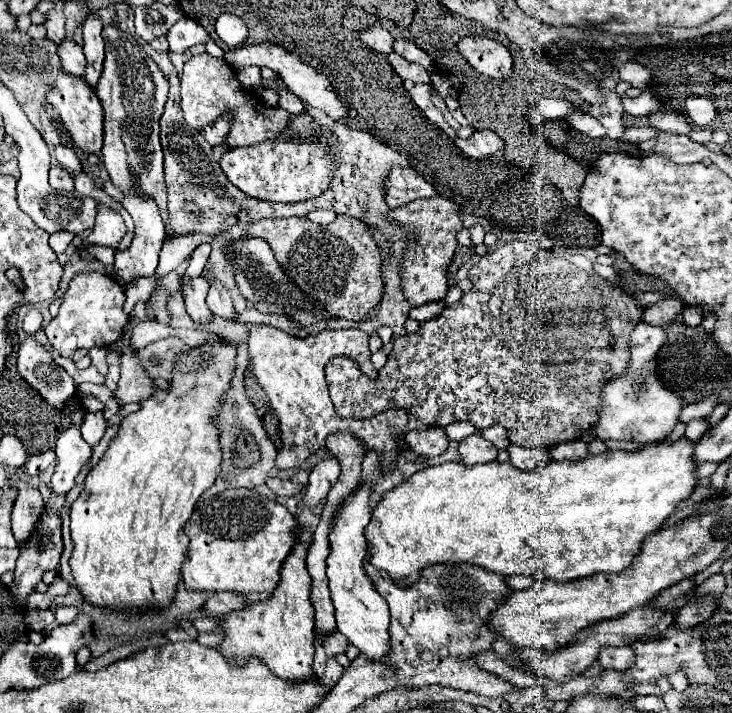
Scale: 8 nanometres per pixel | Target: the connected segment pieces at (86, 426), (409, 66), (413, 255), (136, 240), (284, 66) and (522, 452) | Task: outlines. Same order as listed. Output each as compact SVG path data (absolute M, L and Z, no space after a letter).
M87 413L85 423L81 427L83 439L95 449L99 445L101 437L105 435L105 427L107 427L107 423L105 423L105 419L103 419L101 413Z
M391 53L391 55L389 55L389 63L391 63L391 67L395 69L395 73L397 73L403 81L413 81L413 83L417 83L417 85L421 85L421 83L431 83L429 73L427 73L421 65L409 63L409 61L405 61L401 55L397 55L397 53Z
M439 195L433 199L415 199L403 207L393 209L389 217L397 219L409 231L417 233L417 241L409 245L405 265L401 269L401 287L405 291L405 297L413 307L429 301L441 301L449 289L445 275L457 247L455 235L461 231L459 207L453 201Z
M137 191L125 193L123 207L125 207L125 209L129 211L129 215L133 217L133 223L135 223L135 237L133 237L133 243L131 243L129 249L125 249L125 251L121 251L121 253L115 253L113 277L115 277L117 281L131 283L135 277L155 273L157 263L159 263L159 253L161 253L161 247L163 247L163 241L165 241L165 225L163 225L163 221L161 221L161 215L159 215L157 205L155 205L151 199L147 199L145 195L137 193Z
M273 43L241 45L241 47L235 49L235 51L227 51L227 53L225 53L225 61L227 61L227 65L231 65L233 69L245 69L245 67L249 67L249 65L273 69L275 73L281 75L281 79L285 81L285 85L289 87L291 93L295 93L297 97L301 97L303 101L307 101L311 107L323 109L323 111L325 111L329 117L333 117L335 121L339 121L341 117L347 117L347 113L349 113L349 107L339 101L339 97L333 93L331 83L327 83L327 77L325 77L325 75L321 75L321 73L317 73L313 67L301 63L301 59L299 59L297 55L285 51L285 49L279 47L279 45L273 45Z
M509 445L509 457L511 457L511 465L519 467L521 471L533 471L539 465L551 461L551 453L545 447L525 449L525 447L517 447L517 445Z

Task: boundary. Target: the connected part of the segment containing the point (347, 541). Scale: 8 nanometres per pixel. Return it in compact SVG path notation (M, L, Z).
M363 481L359 493L353 493L347 497L337 513L333 531L331 531L331 555L327 557L327 577L329 577L329 589L331 599L335 603L335 619L337 619L337 631L347 637L351 645L355 645L365 657L371 657L371 661L381 661L389 653L391 637L389 637L389 605L387 601L375 591L373 583L369 581L363 559L367 557L367 543L363 537L363 531L369 523L369 485Z

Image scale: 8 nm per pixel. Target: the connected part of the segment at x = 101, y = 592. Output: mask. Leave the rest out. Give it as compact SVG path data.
M217 335L217 339L211 339L205 345L193 347L189 351L177 353L175 355L175 367L171 371L171 381L169 381L169 389L155 389L155 393L149 399L143 399L139 405L139 409L135 413L129 413L121 419L119 431L117 435L111 439L105 455L99 459L99 463L91 469L91 473L87 475L85 481L85 489L81 493L81 497L73 503L71 507L71 539L73 539L73 555L69 559L71 565L71 573L75 577L75 585L83 597L85 603L93 605L93 607L101 607L101 609L111 609L111 611L121 611L121 613L149 613L149 611L163 611L169 609L173 605L175 599L175 591L177 585L181 581L181 569L183 569L183 561L187 557L187 549L189 549L189 539L183 537L183 525L185 521L191 517L191 511L197 503L197 499L217 481L219 473L221 473L221 463L223 463L223 449L221 449L221 429L217 423L217 415L225 403L227 391L231 389L231 379L235 375L237 369L237 345L221 335Z

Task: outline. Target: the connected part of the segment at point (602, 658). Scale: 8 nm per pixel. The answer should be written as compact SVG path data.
M623 645L623 647L603 647L599 651L597 661L605 669L623 671L623 669L627 669L627 667L631 667L635 663L635 653L633 653L633 649L629 645Z

